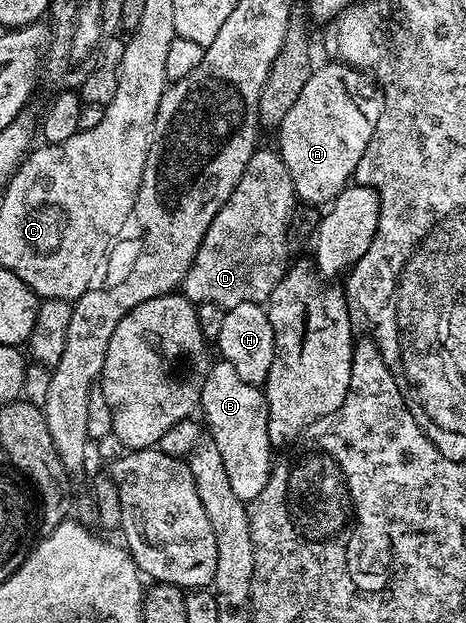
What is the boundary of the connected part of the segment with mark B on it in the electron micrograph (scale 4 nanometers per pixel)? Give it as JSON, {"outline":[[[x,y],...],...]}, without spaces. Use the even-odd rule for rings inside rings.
{"outline":[[[227,360],[211,363],[210,373],[202,387],[200,412],[206,415],[205,427],[210,427],[209,439],[216,442],[228,469],[228,479],[236,498],[247,502],[255,500],[268,486],[272,471],[270,465],[270,435],[268,434],[268,402],[266,393],[259,385],[244,382],[240,374]]]}

